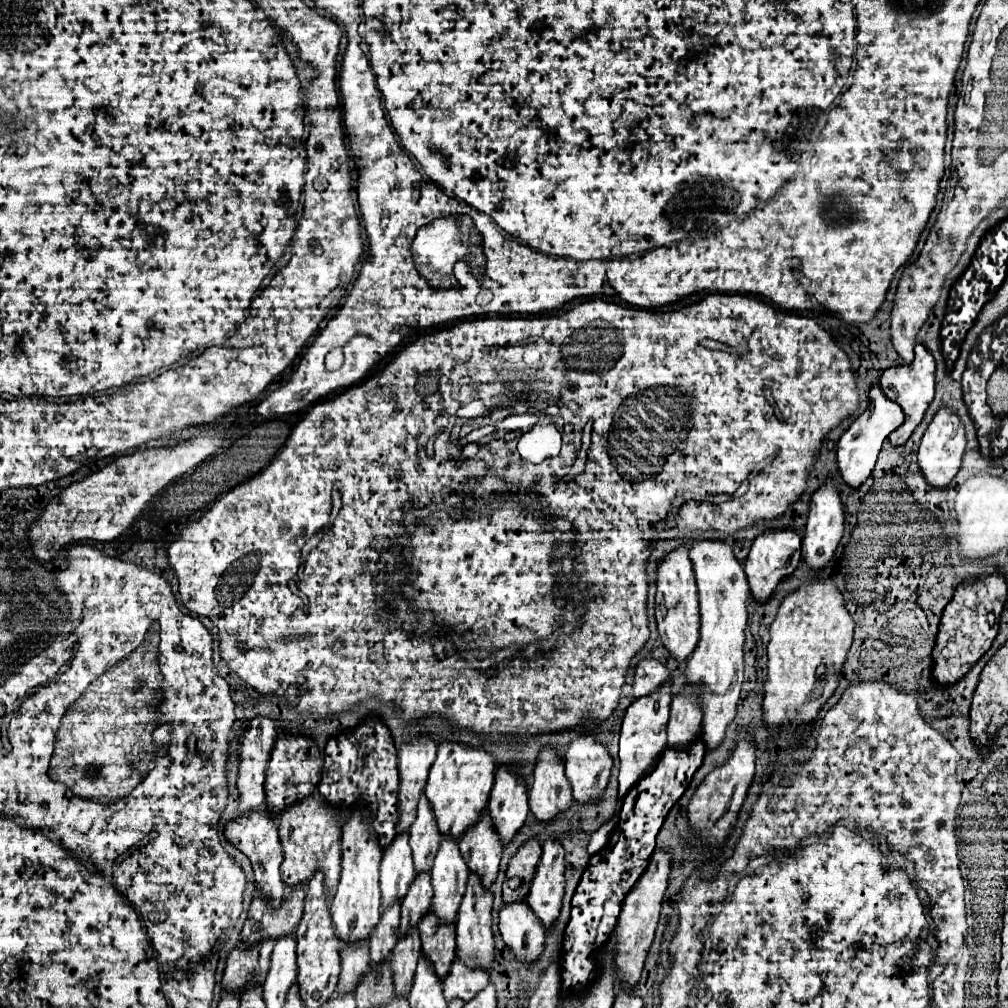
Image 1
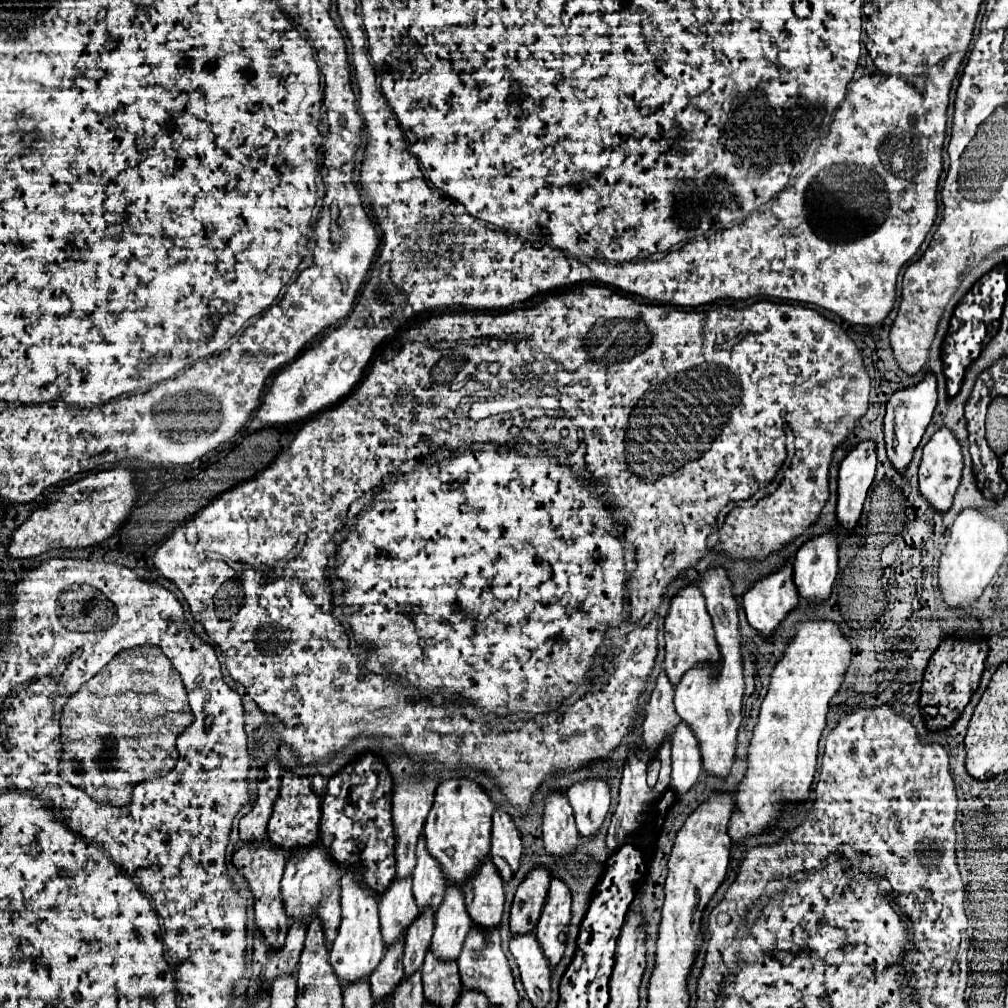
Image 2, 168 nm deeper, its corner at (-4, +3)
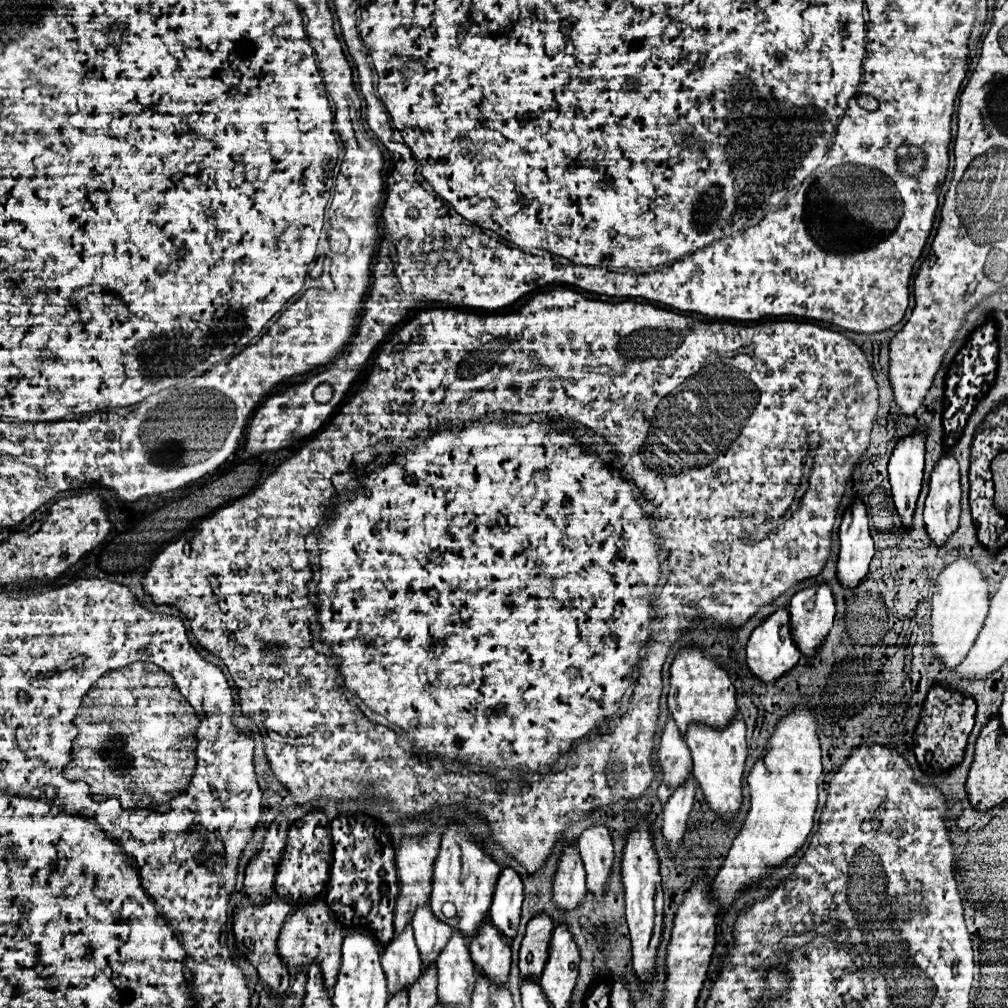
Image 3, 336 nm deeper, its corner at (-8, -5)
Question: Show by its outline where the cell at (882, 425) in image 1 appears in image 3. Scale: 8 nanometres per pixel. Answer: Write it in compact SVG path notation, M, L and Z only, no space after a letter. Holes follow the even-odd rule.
M854 497L844 511L838 535L838 579L844 587L856 587L866 577L868 565L874 557L874 541L868 529L868 513L860 497Z

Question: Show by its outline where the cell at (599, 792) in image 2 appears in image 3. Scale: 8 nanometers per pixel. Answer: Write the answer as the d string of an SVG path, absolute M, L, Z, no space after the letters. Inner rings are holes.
M598 823L586 829L578 839L578 851L584 861L588 891L600 897L600 891L604 891L604 883L608 881L608 871L612 869L614 859L608 827L604 823Z

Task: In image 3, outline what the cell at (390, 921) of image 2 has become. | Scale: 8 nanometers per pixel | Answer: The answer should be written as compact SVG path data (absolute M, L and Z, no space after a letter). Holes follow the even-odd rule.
M408 923L400 933L396 933L382 951L382 967L388 979L388 991L396 993L416 981L422 971L420 951L414 941L412 925Z

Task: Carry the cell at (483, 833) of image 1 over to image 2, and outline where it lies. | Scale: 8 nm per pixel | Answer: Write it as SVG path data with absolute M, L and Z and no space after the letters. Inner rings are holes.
M490 859L468 879L464 887L464 903L472 923L480 923L480 927L500 927L504 889Z

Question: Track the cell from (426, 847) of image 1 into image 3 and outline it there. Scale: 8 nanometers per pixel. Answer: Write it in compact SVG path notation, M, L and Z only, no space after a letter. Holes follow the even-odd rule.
M424 903L416 909L412 919L412 929L416 937L416 945L420 947L422 965L436 961L436 955L444 949L448 935L452 935L452 927L440 919L430 909L430 903Z

